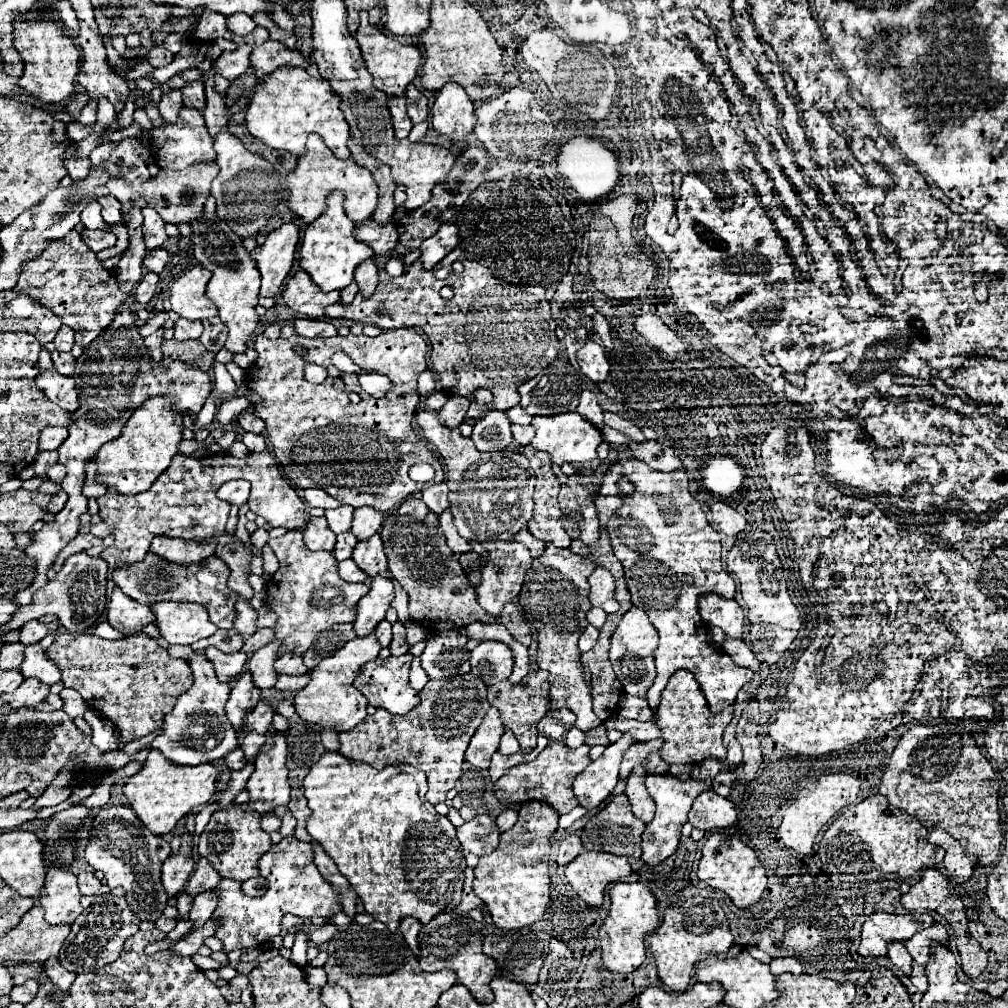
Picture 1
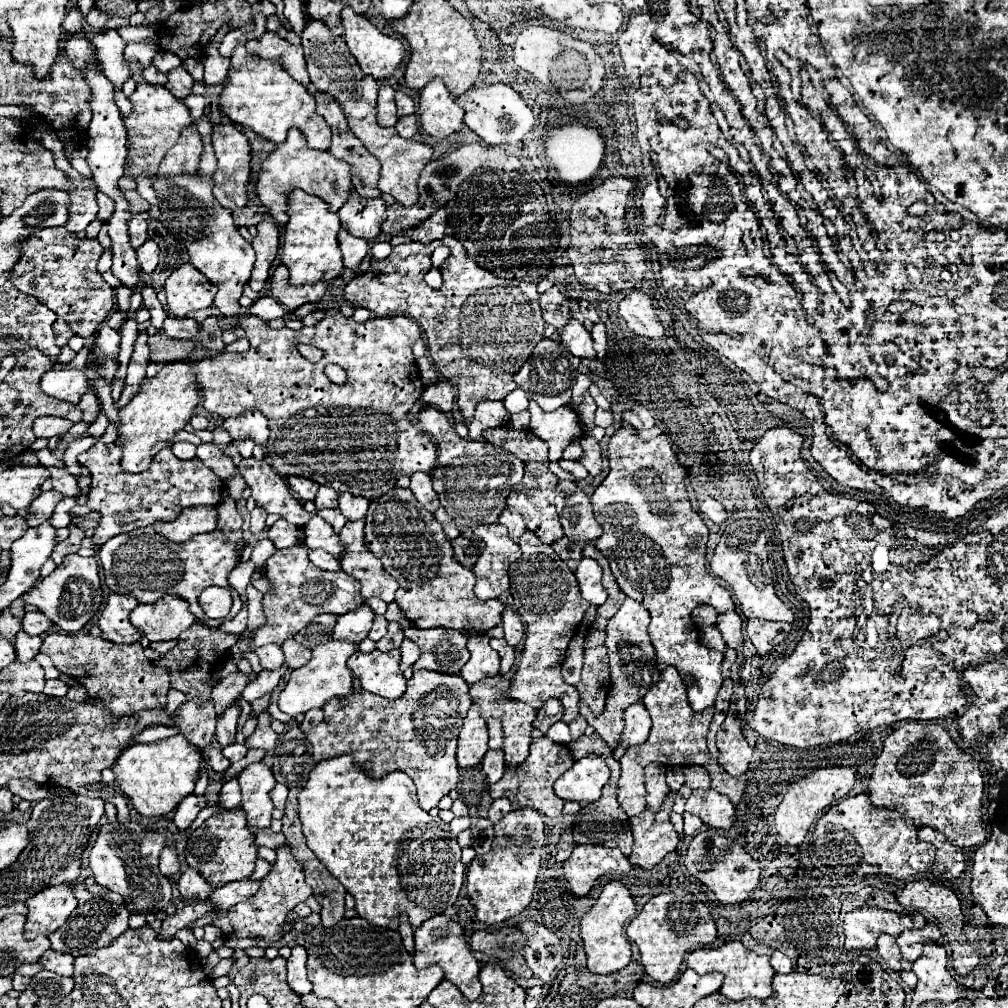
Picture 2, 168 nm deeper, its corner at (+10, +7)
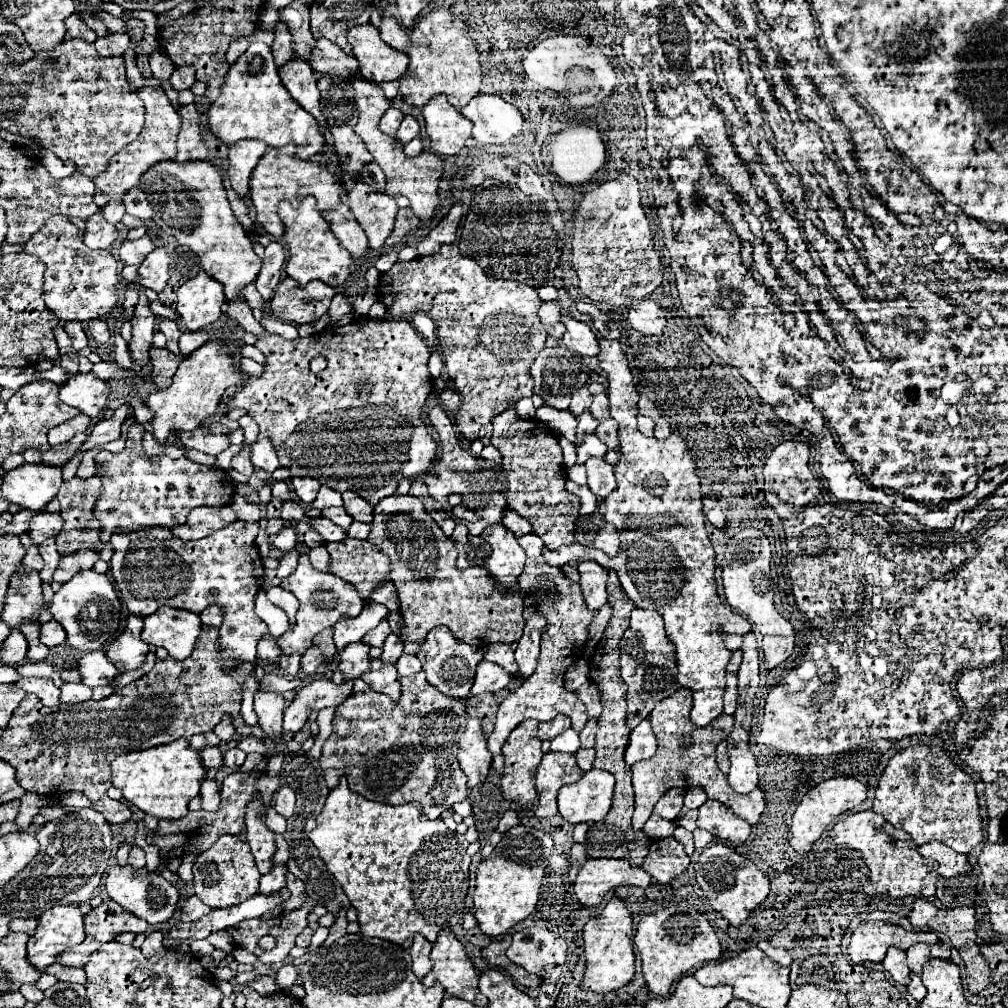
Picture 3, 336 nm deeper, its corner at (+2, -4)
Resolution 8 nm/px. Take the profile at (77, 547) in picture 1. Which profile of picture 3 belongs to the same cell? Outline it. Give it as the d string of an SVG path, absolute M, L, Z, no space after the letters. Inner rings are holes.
M80 549L80 551L72 553L72 555L66 555L66 557L60 559L58 569L54 571L54 581L68 583L78 571L92 569L96 561L98 561L98 553L88 551L88 549Z

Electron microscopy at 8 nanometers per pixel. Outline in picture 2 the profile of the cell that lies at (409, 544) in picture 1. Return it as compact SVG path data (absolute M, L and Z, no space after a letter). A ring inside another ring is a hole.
M392 488L384 496L370 502L370 510L366 514L366 530L364 530L364 542L366 548L376 554L382 562L382 566L392 574L400 588L396 592L396 604L406 614L406 618L416 628L454 628L468 634L482 634L488 628L500 624L500 614L504 610L504 604L500 600L488 600L482 602L474 596L474 574L454 560L454 550L450 546L450 540L442 532L440 522L414 498L412 490L408 488Z

